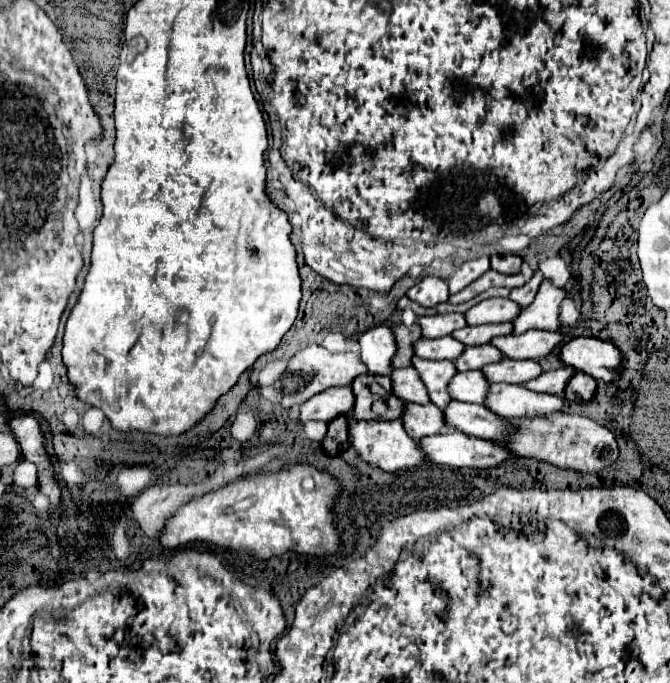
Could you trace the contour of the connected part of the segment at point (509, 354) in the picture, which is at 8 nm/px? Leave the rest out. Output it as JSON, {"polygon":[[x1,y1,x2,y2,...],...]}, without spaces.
{"polygon":[[530,330,520,336,508,334,490,340,494,348,502,352,504,358,512,360,536,360,550,354,556,346,562,344,560,332,546,332,546,330]]}

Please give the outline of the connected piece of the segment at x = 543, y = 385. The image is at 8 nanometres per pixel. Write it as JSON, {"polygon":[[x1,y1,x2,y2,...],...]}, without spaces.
{"polygon":[[560,368,560,370,550,370,542,372,542,376,528,380,524,388,534,390,534,392,546,392,546,394,556,394,562,396,562,388,566,386,566,380,570,378,570,372,576,372,574,368]]}

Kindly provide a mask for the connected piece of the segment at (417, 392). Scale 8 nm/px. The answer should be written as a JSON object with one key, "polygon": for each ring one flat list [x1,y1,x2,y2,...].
{"polygon":[[412,368,392,370,388,374,392,382,392,394,400,400,414,402,414,404,426,404,430,398,426,396,426,388,422,388,422,380,418,380,418,374]]}

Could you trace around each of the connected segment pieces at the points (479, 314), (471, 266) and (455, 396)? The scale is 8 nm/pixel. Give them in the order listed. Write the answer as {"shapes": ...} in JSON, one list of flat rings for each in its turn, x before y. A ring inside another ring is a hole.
{"shapes":[[[488,298,482,300,480,304,472,306,464,318,468,326,478,326,478,324,498,324,498,322,510,322,518,314,518,306,512,300,506,298]],[[482,256,482,258,476,258,476,260,464,262,464,264,456,270,456,274,448,280,450,294,460,292,462,288,466,288,470,282,474,282,476,278,480,278,480,276,486,274,488,270,490,270,490,258,488,258,488,256]],[[470,370,470,372,460,372,452,376,448,384,448,396,450,400,458,402,470,402,470,404,482,404,482,396,486,396,486,378,480,374,480,370]]]}

